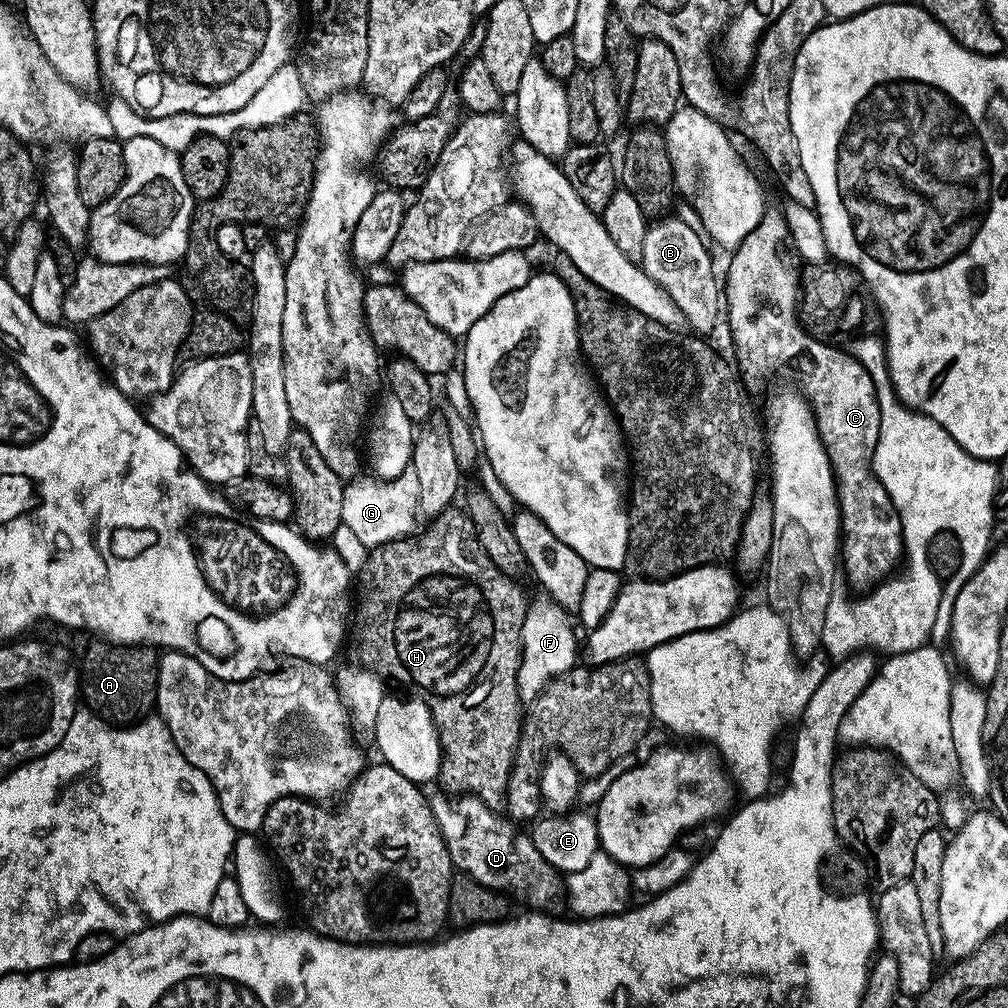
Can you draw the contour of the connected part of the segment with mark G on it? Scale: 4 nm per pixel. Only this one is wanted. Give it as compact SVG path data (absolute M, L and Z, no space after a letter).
M409 467L398 478L390 481L391 486L380 486L384 488L375 488L372 484L352 484L349 483L344 489L342 498L342 518L343 527L352 531L352 536L360 544L365 544L365 549L371 550L377 548L380 544L388 544L392 540L399 540L407 537L412 528L412 518L418 512L418 474Z

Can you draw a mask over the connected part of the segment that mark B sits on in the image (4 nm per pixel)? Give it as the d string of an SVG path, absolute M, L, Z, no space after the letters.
M660 218L649 223L639 263L647 276L658 282L666 294L670 294L674 306L682 310L685 321L689 325L692 323L700 332L708 332L715 326L716 319L722 316L722 288L719 283L716 285L709 245L705 237L700 232L690 230L686 222L678 218L668 219Z

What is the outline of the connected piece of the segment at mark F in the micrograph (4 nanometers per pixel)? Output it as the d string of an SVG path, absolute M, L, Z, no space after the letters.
M540 594L537 600L533 599L529 603L528 613L522 622L520 665L517 670L517 686L521 701L535 701L551 680L577 667L578 643L574 640L571 629L573 621L568 616L570 616L569 609L563 608L547 595Z

